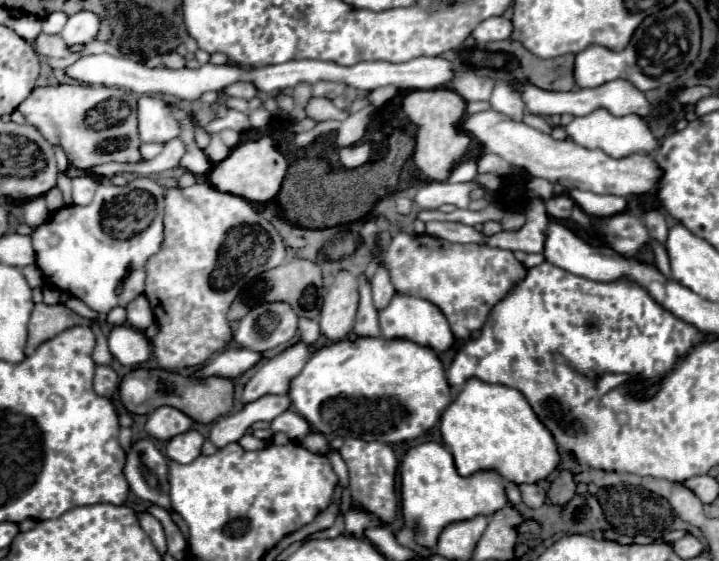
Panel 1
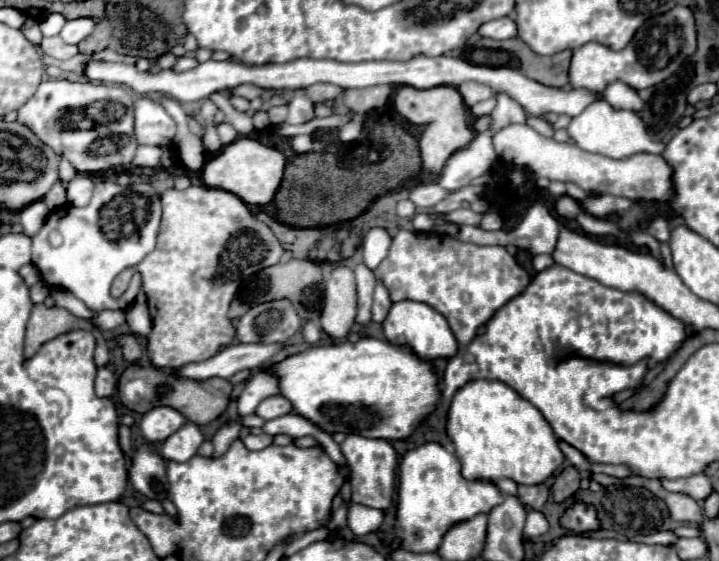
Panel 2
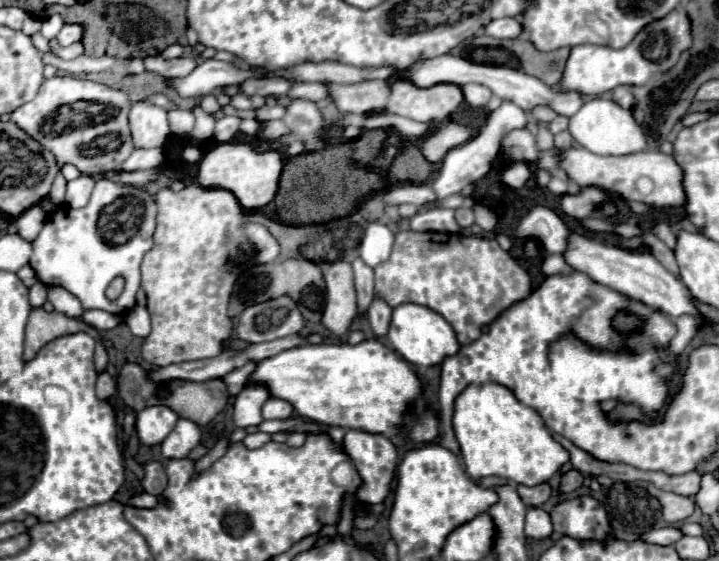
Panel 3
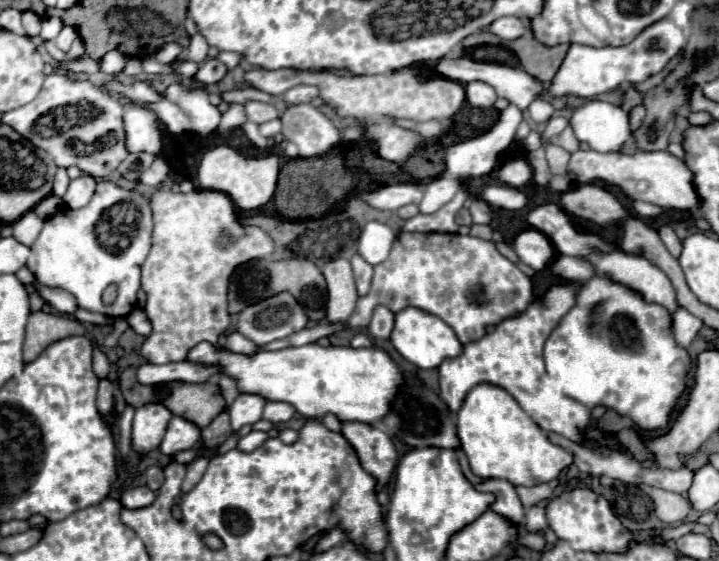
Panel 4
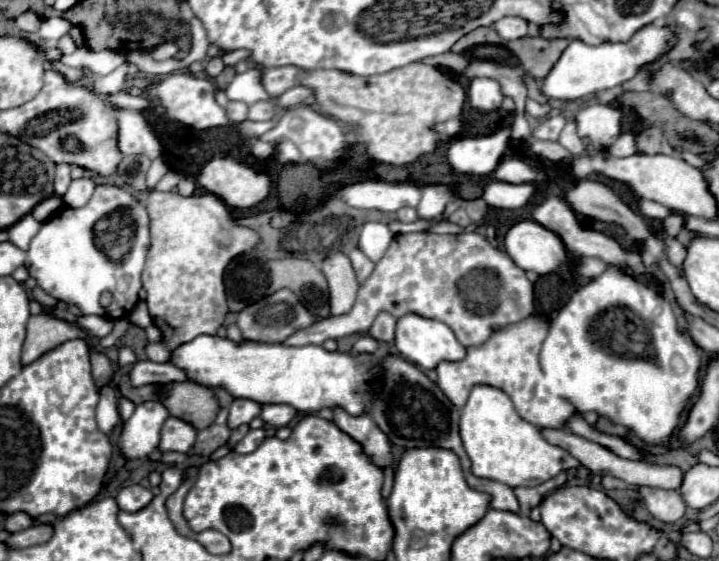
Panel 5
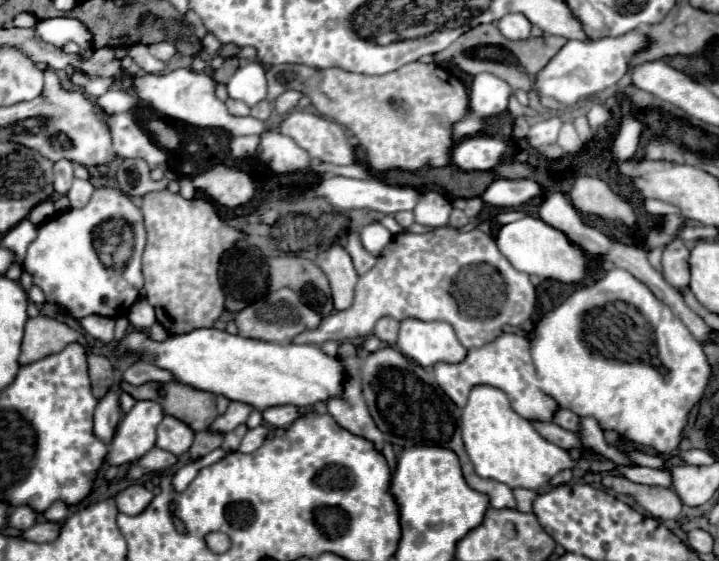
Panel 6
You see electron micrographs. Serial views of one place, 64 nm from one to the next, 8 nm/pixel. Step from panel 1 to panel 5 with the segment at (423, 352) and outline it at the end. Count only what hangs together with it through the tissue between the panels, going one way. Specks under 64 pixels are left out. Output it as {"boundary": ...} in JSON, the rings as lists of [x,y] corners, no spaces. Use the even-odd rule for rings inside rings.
{"boundary":[[[200,334],[190,342],[180,344],[178,348],[172,350],[168,364],[180,368],[186,372],[186,378],[190,382],[202,384],[206,388],[224,388],[230,396],[234,398],[244,398],[244,400],[254,400],[258,404],[290,404],[298,412],[304,414],[314,414],[320,408],[334,408],[342,406],[348,414],[362,414],[366,410],[366,400],[370,398],[368,392],[364,392],[366,384],[370,384],[374,378],[382,374],[382,368],[378,366],[378,360],[372,354],[342,354],[342,352],[326,352],[322,346],[286,346],[286,344],[264,344],[264,342],[252,342],[252,340],[242,340],[234,342],[230,338],[220,338],[220,336],[210,336],[210,334]]]}

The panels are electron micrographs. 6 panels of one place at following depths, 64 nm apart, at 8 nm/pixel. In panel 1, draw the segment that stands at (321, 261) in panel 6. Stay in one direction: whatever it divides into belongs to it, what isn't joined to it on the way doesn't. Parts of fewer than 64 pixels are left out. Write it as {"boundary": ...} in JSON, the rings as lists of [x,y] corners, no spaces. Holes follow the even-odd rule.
{"boundary":[[[340,270],[324,298],[320,332],[330,340],[344,340],[356,318],[358,308],[358,280],[348,270]]]}

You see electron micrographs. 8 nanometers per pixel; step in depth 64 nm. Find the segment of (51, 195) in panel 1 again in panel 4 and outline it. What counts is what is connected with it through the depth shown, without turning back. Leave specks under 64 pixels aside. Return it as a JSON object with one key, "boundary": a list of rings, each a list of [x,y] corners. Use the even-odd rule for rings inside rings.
{"boundary":[[[58,168],[56,172],[56,178],[54,178],[54,194],[56,196],[64,196],[66,194],[66,188],[68,188],[68,174],[66,174],[66,168]]]}

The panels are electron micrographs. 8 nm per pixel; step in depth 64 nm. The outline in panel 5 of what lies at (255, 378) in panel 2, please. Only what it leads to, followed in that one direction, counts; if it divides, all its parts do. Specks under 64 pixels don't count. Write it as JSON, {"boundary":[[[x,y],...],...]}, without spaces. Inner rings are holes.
{"boundary":[[[234,400],[228,414],[228,428],[238,428],[240,424],[248,424],[252,418],[260,414],[260,406],[256,402],[246,400]]]}

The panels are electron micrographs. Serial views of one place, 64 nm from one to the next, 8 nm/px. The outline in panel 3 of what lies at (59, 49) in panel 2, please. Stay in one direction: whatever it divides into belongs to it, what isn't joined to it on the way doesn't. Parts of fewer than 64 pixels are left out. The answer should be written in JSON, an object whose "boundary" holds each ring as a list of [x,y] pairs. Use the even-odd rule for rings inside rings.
{"boundary":[[[52,40],[50,44],[52,44],[52,50],[54,50],[54,54],[56,54],[56,56],[60,56],[60,58],[68,58],[68,60],[72,60],[72,58],[76,58],[76,56],[84,54],[84,48],[82,48],[82,44],[80,44],[80,42],[76,42],[76,44],[68,46],[68,48],[62,48],[62,46],[58,46],[58,42],[56,42],[56,40]]]}

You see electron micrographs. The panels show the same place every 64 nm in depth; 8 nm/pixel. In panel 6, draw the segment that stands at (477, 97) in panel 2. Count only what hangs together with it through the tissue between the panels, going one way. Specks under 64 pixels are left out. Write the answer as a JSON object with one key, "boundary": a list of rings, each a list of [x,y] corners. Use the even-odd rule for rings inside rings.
{"boundary":[[[482,72],[476,74],[470,86],[470,108],[480,118],[490,118],[508,108],[512,88],[502,78]]]}

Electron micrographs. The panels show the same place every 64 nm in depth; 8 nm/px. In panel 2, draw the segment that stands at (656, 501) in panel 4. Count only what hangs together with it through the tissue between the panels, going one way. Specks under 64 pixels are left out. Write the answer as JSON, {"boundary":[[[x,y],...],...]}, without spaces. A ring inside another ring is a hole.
{"boundary":[[[650,480],[650,492],[654,496],[658,496],[660,500],[666,502],[668,506],[668,512],[670,512],[670,518],[676,520],[676,522],[694,522],[694,524],[702,524],[702,508],[700,504],[686,496],[686,494],[674,494],[674,492],[666,492],[662,490],[660,482],[658,480]]]}

